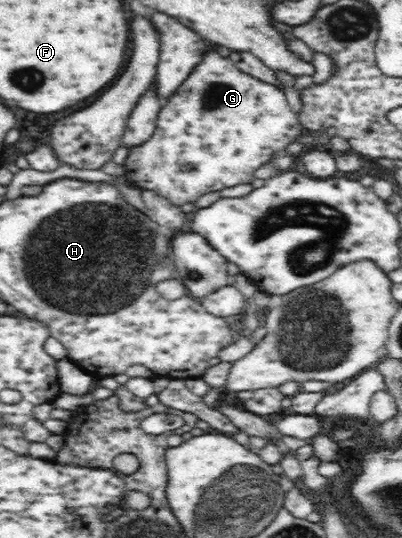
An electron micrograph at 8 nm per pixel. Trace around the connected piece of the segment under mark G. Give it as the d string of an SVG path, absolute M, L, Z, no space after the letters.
M210 47L201 64L162 106L151 138L129 149L123 175L139 190L153 191L177 206L194 203L204 194L253 182L255 170L265 162L273 162L277 170L289 170L295 156L289 156L285 148L305 132L298 114L290 110L281 89L238 70L229 58L223 58L214 47Z

